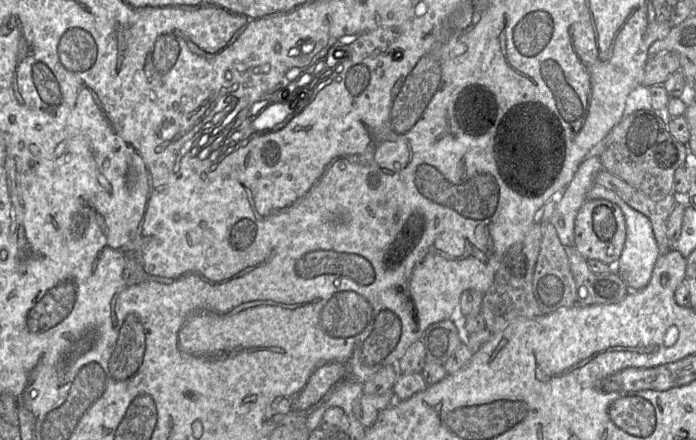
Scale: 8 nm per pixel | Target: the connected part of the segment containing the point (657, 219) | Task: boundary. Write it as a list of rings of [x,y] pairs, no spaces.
[[[601,169],[596,174],[594,185],[613,191],[630,207],[650,219],[660,255],[666,254],[672,249],[667,236],[667,222],[676,205],[673,193],[660,200],[654,200],[605,169]]]

